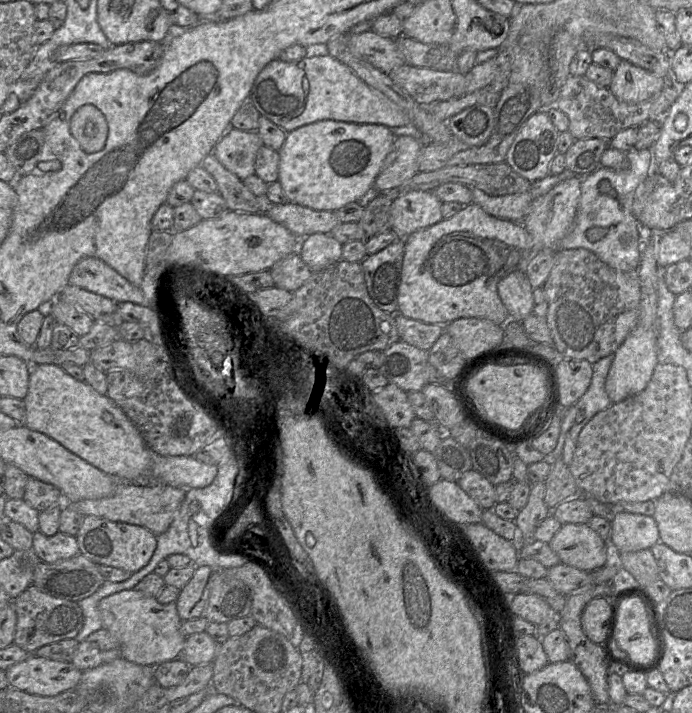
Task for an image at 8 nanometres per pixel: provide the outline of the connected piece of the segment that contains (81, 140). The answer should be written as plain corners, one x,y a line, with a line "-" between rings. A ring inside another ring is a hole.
93,105
80,107
72,116
70,131
86,153
96,153
105,146
108,125
102,112

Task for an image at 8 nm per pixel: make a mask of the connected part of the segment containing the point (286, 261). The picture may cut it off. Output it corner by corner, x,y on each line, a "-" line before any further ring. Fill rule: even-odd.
293,252
275,263
270,269
270,273
275,286
287,291
297,290
313,275
297,252

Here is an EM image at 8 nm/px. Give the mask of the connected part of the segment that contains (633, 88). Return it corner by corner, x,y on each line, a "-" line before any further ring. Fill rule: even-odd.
622,60
613,71
609,89
619,100
640,103
660,93
665,85
666,79

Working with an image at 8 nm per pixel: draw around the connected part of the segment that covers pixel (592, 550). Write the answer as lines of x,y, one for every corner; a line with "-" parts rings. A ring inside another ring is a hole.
567,523
561,525
548,545
557,554
560,563
583,571
601,568
611,559
609,540
602,539
588,524

